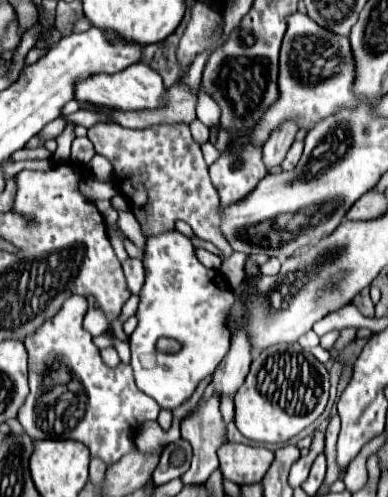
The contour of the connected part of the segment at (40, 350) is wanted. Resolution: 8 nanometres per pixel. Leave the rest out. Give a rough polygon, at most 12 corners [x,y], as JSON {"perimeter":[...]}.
{"perimeter":[[69,296],[23,340],[35,440],[73,438],[105,464],[159,404],[103,364]]}

